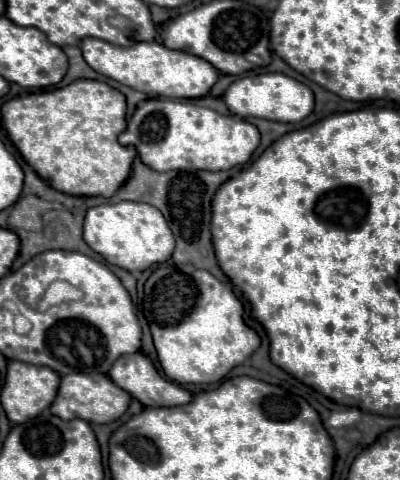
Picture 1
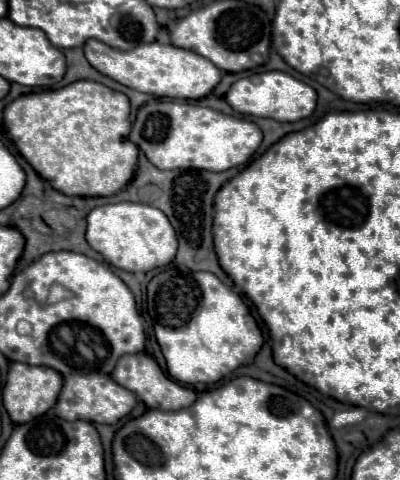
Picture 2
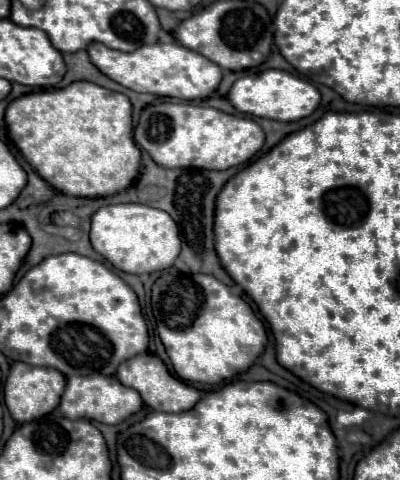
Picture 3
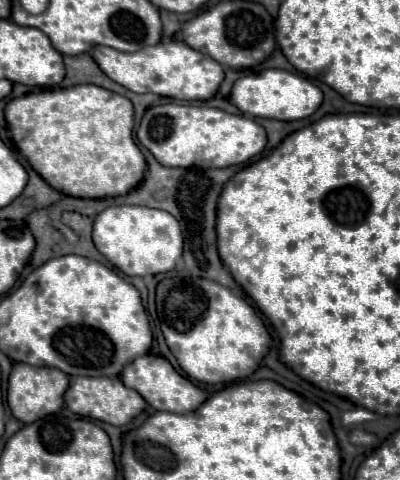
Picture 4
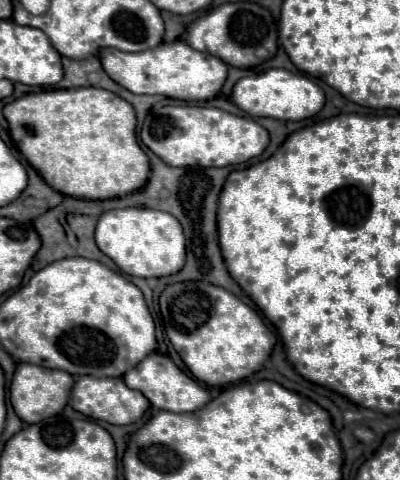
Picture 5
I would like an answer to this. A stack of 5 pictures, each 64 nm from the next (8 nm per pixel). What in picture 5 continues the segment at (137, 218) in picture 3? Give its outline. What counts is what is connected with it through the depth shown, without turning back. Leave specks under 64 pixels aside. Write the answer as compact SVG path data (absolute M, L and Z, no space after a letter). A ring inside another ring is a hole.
M116 208L100 216L96 224L98 248L114 260L114 264L128 276L170 276L184 266L186 238L180 222L162 210L148 208Z

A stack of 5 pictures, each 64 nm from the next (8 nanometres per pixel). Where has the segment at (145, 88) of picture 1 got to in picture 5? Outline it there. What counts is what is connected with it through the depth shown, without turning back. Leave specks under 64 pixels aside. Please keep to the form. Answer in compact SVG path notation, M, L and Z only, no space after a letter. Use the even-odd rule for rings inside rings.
M176 40L170 44L162 42L156 48L148 48L144 52L134 52L134 54L128 54L116 48L100 48L98 58L106 74L130 92L162 94L162 96L186 100L186 102L214 98L220 92L228 72L228 66L222 60L218 60L216 56L208 56L204 52L196 52L184 40Z

